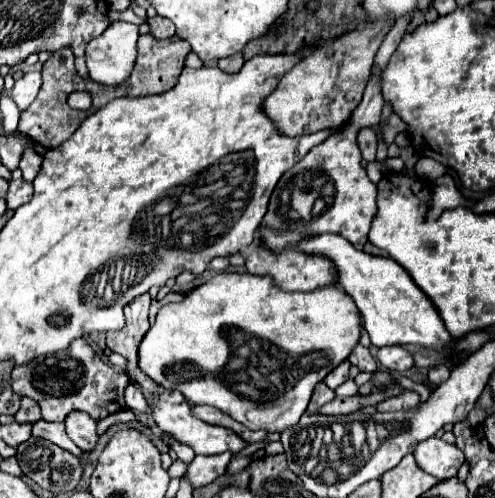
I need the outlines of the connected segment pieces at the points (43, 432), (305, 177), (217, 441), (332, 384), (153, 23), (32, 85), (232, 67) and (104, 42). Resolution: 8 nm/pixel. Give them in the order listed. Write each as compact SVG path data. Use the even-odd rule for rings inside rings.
M38 420L34 426L32 426L32 434L34 436L40 436L44 440L50 440L54 442L56 446L68 450L70 454L74 454L76 458L82 458L82 452L80 448L76 448L76 444L68 438L66 430L64 430L64 424L52 424L52 422L46 422L46 420Z
M400 16L394 28L384 38L374 58L374 66L372 66L374 70L366 86L364 98L356 108L356 112L352 114L352 118L344 124L344 128L328 136L328 140L324 140L322 144L314 146L300 162L296 162L288 172L284 172L284 176L280 178L280 182L276 184L270 196L268 212L262 220L262 226L270 226L276 230L316 232L316 234L334 232L348 238L358 250L362 250L362 246L368 242L370 224L378 212L378 206L376 206L378 190L376 190L376 184L366 176L366 168L362 166L362 154L356 144L356 136L362 128L378 126L382 118L384 98L380 92L380 72L384 64L390 60L390 56L394 54L400 38L408 30L408 24L410 24L410 16Z
M164 390L162 394L158 394L158 400L152 404L152 416L154 416L156 426L162 430L162 434L172 436L180 444L188 444L196 454L212 456L212 454L222 454L226 450L236 454L246 448L244 440L240 440L240 436L236 436L232 430L228 430L224 426L212 426L212 424L206 424L200 418L196 418L192 414L190 402L178 390Z
M346 360L346 362L342 362L338 368L334 368L326 378L324 378L324 384L328 386L328 388L338 388L340 384L344 384L346 380L348 380L348 368L350 368L350 362Z
M154 16L148 20L148 24L150 24L150 34L154 38L172 38L172 34L174 34L172 20L168 20L164 16Z
M38 70L26 72L20 80L14 82L14 88L12 88L10 96L16 102L16 106L18 106L20 112L24 112L34 102L34 98L38 96L40 86L42 86L42 76L40 76Z
M234 54L234 56L228 56L228 58L222 58L220 62L218 62L218 68L220 70L224 70L224 72L238 72L240 68L242 68L242 64L244 64L244 58L242 58L242 54Z
M112 22L104 34L86 46L86 66L94 82L104 86L122 84L134 68L138 26L130 22Z

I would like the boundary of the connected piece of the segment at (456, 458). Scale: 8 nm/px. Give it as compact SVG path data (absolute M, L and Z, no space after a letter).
M436 436L424 440L416 446L414 458L424 472L436 476L438 480L454 478L466 460L464 452L458 446L448 444Z

